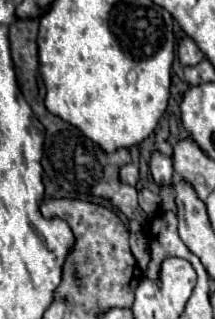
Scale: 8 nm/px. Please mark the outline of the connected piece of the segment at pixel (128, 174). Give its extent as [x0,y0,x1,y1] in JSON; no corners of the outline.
[119,146,139,186]

